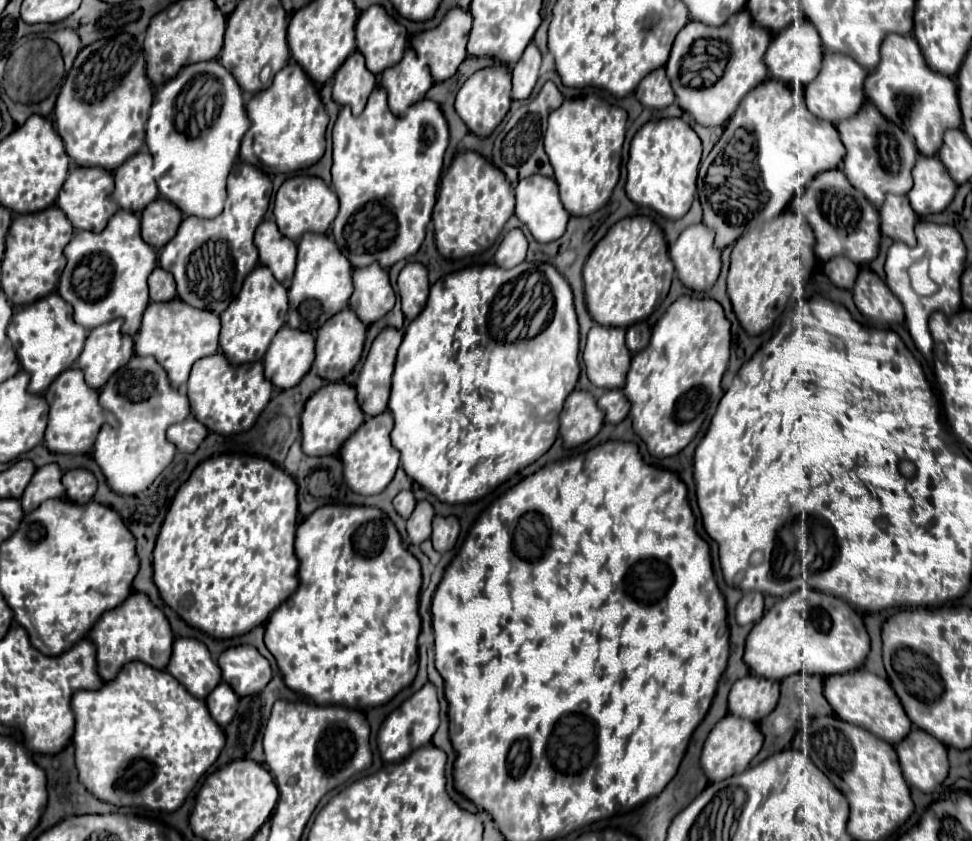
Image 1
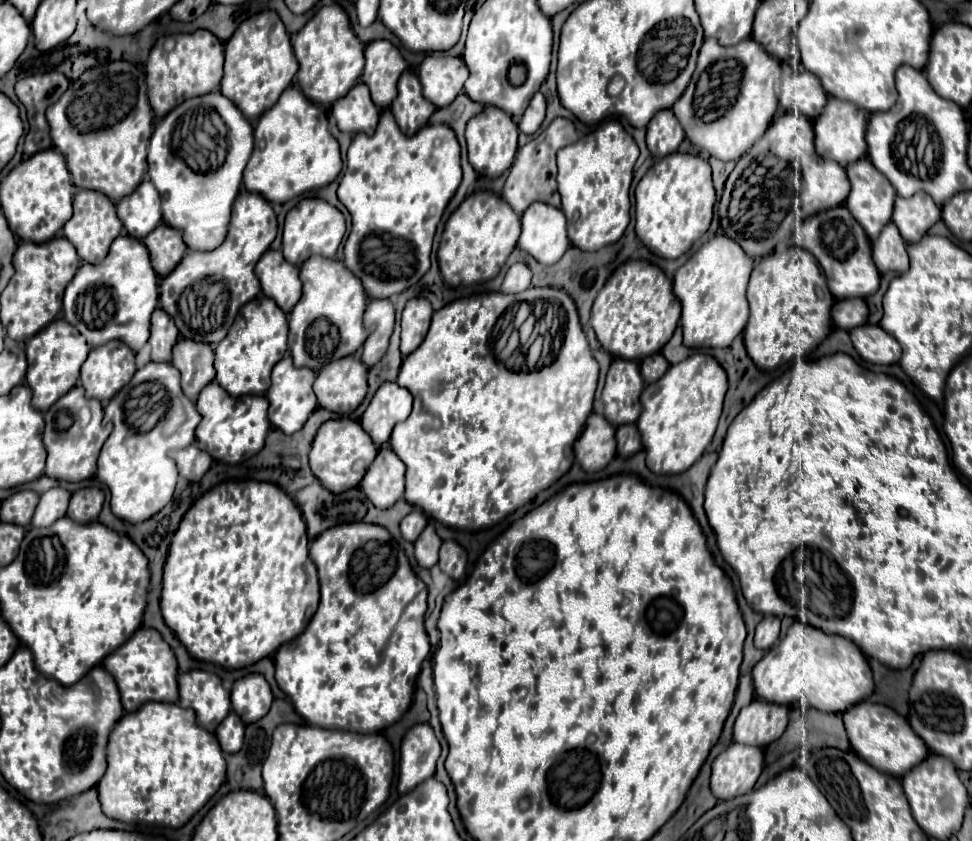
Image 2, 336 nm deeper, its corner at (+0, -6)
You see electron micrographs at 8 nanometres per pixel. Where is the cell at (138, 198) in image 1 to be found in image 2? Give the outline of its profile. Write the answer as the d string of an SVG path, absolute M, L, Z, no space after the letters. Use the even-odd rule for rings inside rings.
M144 180L130 196L124 196L116 204L116 210L126 232L138 240L162 222L160 194L150 180Z

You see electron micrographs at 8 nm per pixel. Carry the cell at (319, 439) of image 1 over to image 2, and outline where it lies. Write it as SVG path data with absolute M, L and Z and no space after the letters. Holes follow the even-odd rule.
M334 418L334 420L326 420L314 436L312 450L310 450L310 468L314 476L328 490L338 494L360 484L362 476L366 474L376 454L378 454L378 446L370 440L370 436L362 430L362 426L356 420Z

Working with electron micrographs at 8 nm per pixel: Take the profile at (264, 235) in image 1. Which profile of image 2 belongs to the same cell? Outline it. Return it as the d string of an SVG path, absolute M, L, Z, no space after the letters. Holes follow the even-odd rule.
M266 250L254 270L260 278L262 292L276 300L276 304L288 314L302 296L298 266L286 262L280 250Z

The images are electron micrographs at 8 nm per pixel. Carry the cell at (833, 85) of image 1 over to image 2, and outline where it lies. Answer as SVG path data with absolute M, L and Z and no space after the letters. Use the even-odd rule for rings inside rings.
M828 96L826 112L814 120L814 134L816 134L816 152L824 158L836 160L842 166L848 166L850 162L866 156L866 122L868 114L860 108L854 108L854 104L846 104L846 100L834 100L834 96Z

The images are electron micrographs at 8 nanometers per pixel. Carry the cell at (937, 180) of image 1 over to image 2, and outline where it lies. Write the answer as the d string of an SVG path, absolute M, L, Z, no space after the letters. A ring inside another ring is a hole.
M916 192L910 198L896 198L892 222L898 226L906 242L918 242L930 226L940 220L940 206L926 196L926 192Z

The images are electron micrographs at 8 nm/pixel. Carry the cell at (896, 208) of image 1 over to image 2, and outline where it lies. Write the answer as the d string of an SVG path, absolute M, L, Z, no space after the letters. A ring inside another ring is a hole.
M894 222L886 224L882 228L878 240L872 242L872 254L874 262L880 272L906 272L908 270L908 254L906 254L906 242L902 240L898 228Z

